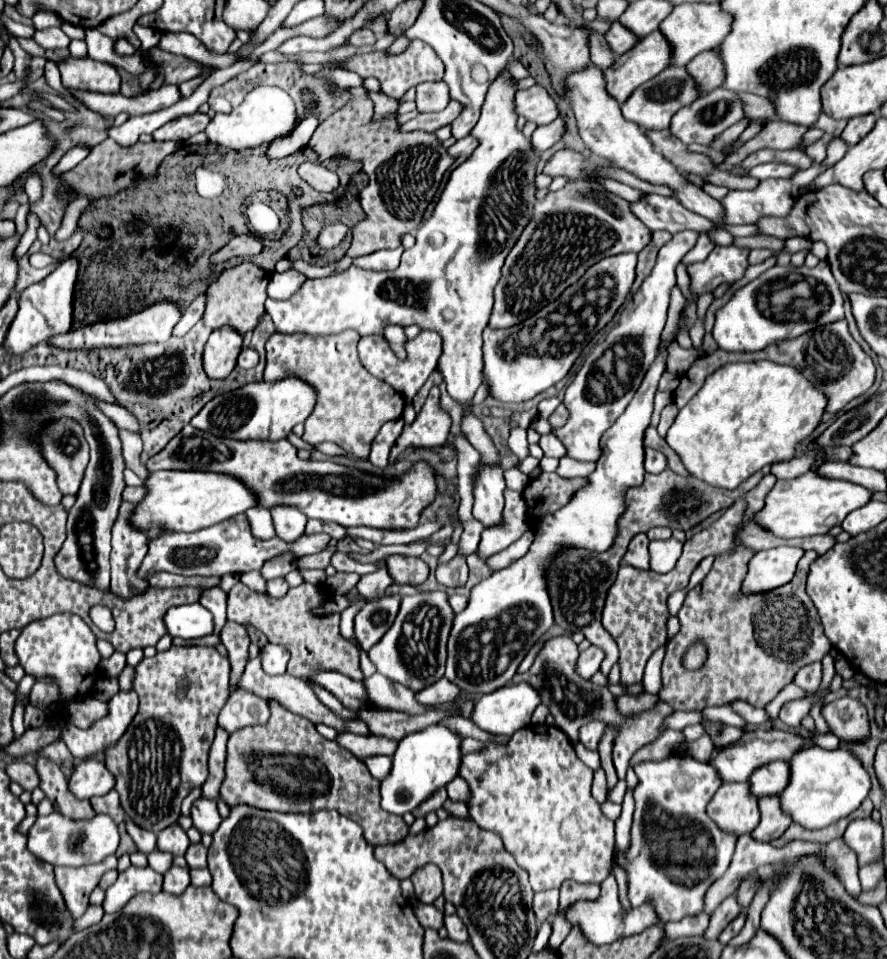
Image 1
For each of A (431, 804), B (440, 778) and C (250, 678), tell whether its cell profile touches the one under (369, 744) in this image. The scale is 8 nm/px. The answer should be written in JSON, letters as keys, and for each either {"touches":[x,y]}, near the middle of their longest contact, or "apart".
{"A":"apart","B":{"touches":[396,748]},"C":{"touches":[355,733]}}

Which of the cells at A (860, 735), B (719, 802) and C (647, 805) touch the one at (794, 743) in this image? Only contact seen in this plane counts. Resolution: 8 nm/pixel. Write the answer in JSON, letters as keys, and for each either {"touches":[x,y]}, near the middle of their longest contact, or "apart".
{"A":{"touches":[835,735]},"B":{"touches":[735,781]},"C":{"touches":[716,770]}}

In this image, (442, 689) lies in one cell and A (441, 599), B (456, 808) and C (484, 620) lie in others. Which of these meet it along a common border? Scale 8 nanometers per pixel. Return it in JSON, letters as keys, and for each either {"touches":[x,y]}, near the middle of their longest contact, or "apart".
{"A":{"touches":[429,684]},"B":"apart","C":{"touches":[453,683]}}

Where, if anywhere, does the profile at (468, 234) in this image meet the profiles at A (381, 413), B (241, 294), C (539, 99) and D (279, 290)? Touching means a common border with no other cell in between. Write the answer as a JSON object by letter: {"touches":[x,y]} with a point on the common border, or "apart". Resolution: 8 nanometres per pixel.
{"A":{"touches":[319,334]},"B":{"touches":[265,305]},"C":{"touches":[514,103]},"D":{"touches":[288,297]}}

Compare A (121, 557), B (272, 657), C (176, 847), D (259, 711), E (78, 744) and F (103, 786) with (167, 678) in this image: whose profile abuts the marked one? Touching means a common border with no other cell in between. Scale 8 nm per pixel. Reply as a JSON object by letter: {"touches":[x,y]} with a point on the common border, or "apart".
{"A":"apart","B":"apart","C":{"touches":[167,827]},"D":{"touches":[221,708]},"E":{"touches":[129,722]},"F":{"touches":[112,774]}}

